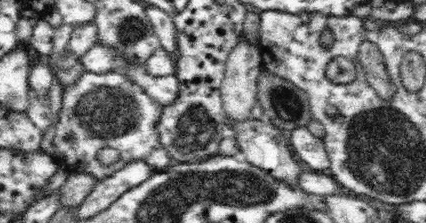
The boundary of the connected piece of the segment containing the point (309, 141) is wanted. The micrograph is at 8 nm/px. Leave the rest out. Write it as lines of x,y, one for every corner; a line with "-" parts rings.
306,127
293,130
289,142
308,170
317,172
329,167
330,159
324,140
313,136

